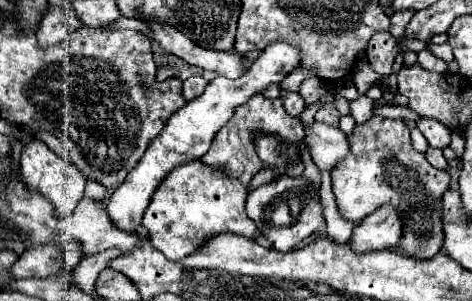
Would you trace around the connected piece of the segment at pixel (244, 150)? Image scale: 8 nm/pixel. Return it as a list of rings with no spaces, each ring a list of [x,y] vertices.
[[[257,94],[257,96],[251,96],[245,104],[235,108],[233,118],[215,134],[209,152],[201,158],[201,162],[221,170],[223,174],[227,174],[231,178],[241,180],[247,186],[251,182],[251,178],[263,168],[263,162],[259,160],[259,156],[255,152],[255,146],[253,146],[253,138],[255,138],[257,132],[275,134],[287,144],[301,144],[303,142],[303,124],[301,124],[301,120],[289,116],[283,110],[279,98],[269,100],[263,94]]]

